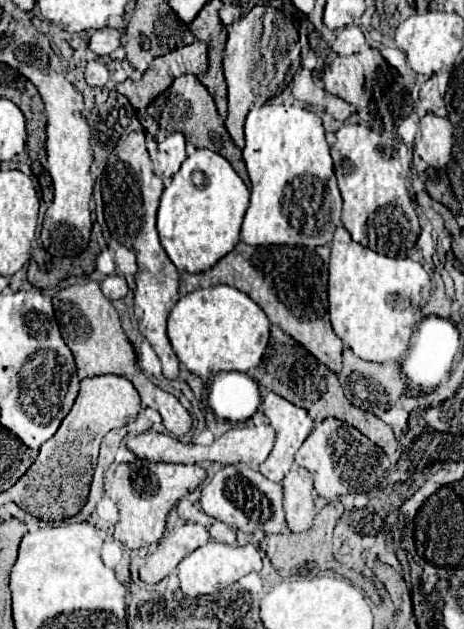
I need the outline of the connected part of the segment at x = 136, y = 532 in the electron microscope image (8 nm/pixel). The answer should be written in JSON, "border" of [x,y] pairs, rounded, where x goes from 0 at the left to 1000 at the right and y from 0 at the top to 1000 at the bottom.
{"border":[[[297,730],[289,736],[241,736],[224,752],[224,777],[237,793],[250,793],[259,828],[246,854],[280,873],[302,873],[336,863],[358,838],[358,822],[384,793],[409,787],[435,765],[444,749],[431,739],[371,739]]]}

